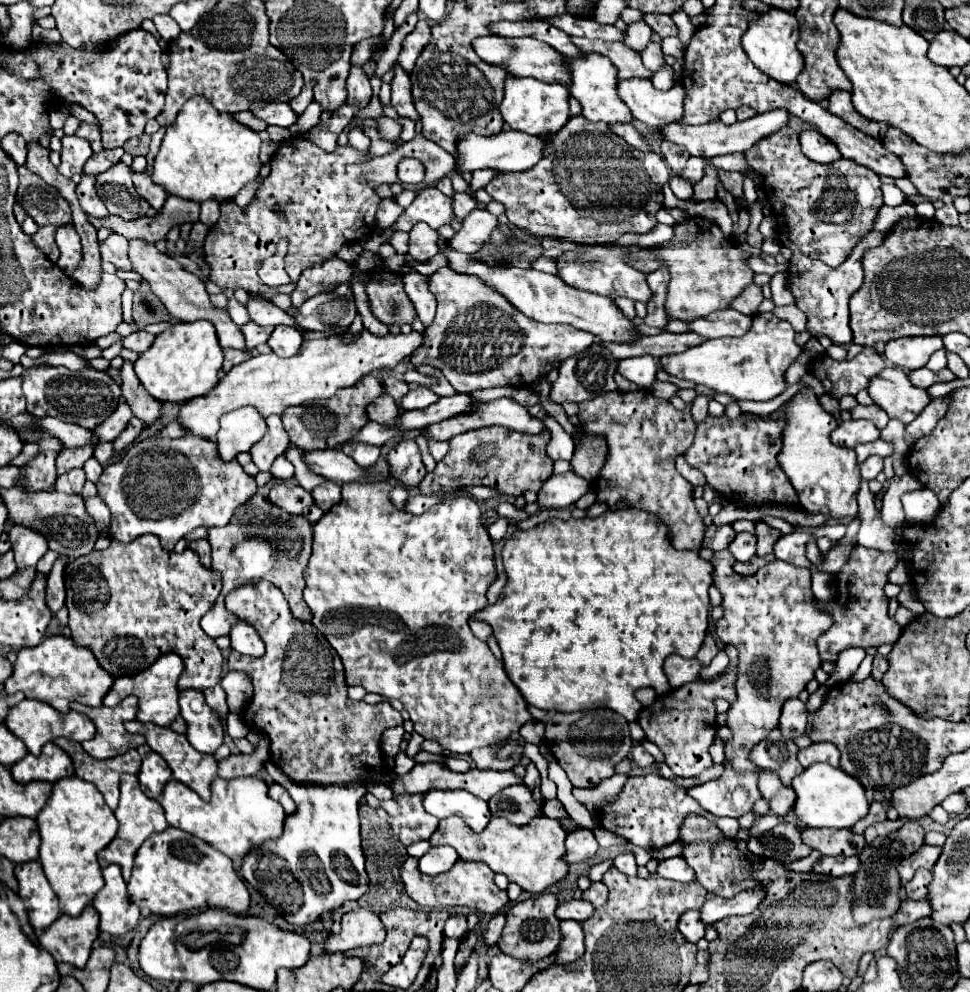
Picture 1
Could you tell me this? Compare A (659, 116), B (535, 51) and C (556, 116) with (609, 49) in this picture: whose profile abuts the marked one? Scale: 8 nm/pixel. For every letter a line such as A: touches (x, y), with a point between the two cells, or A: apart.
A: touches (635, 76)
B: apart
C: apart

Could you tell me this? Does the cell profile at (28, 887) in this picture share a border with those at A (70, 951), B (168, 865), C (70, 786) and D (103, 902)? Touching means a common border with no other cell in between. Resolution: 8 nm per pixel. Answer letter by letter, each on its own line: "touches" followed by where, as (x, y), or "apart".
A: touches (52, 922)
B: apart
C: touches (50, 885)
D: apart

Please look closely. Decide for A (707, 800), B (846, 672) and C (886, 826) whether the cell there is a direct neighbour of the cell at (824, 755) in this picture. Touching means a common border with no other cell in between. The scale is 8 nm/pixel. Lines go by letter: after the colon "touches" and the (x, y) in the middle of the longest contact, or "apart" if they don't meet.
A: apart
B: apart
C: apart

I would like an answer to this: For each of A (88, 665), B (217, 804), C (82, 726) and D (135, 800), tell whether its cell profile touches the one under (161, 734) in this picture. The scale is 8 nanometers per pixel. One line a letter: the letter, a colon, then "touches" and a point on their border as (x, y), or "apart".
A: apart
B: touches (195, 791)
C: apart
D: apart

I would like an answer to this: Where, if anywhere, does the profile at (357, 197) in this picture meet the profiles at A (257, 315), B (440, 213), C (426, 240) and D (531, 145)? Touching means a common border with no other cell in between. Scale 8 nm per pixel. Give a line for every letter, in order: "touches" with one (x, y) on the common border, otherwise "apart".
A: touches (260, 297)
B: touches (426, 187)
C: apart
D: touches (454, 163)

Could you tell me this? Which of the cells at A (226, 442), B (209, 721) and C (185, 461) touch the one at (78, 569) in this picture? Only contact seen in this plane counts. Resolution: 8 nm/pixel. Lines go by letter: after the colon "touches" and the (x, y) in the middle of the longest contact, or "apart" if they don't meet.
A: apart
B: touches (192, 688)
C: touches (142, 535)

